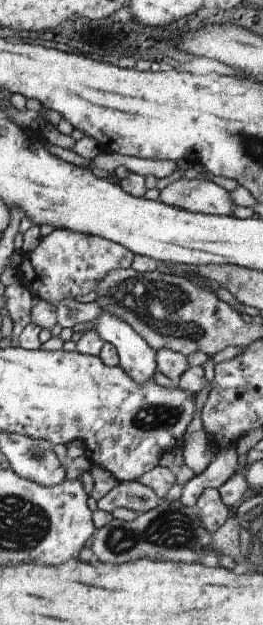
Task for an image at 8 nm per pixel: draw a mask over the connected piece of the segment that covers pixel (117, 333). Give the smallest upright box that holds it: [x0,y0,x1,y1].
[94,309,157,384]

